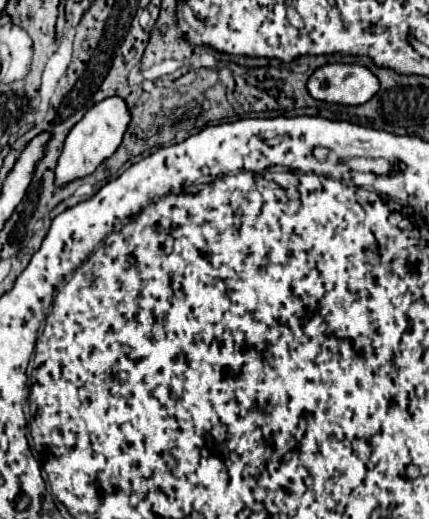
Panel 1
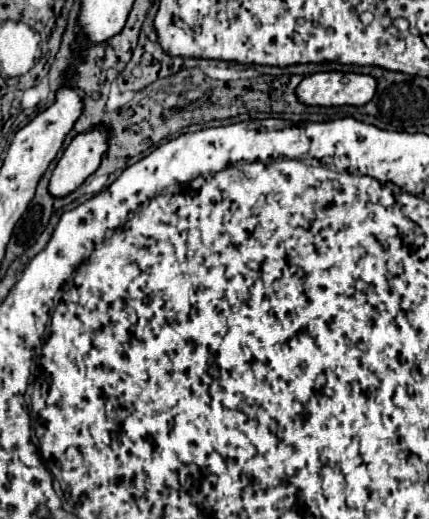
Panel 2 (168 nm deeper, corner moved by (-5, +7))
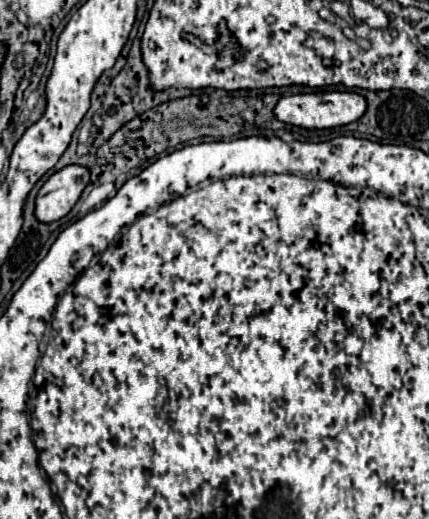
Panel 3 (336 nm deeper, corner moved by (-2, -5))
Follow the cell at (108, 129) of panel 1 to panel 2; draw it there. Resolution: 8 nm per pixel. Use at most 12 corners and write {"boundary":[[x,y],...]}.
{"boundary":[[109,130],[77,134],[53,170],[63,198],[99,168]]}

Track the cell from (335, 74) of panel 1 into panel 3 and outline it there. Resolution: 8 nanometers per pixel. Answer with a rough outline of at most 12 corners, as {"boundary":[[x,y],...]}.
{"boundary":[[358,92],[284,96],[274,114],[302,128],[334,128],[358,120]]}

